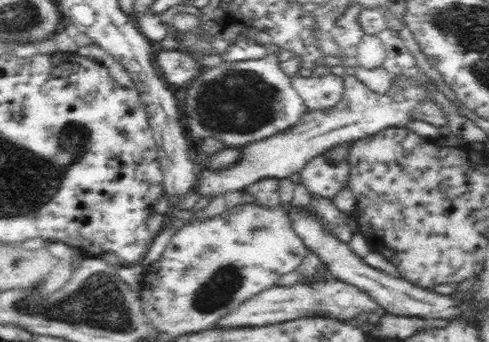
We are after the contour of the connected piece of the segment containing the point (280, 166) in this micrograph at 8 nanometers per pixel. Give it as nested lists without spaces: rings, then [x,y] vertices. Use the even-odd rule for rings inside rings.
[[[344,75],[344,94],[336,106],[318,111],[310,110],[289,130],[248,144],[242,149],[240,158],[230,167],[204,169],[198,176],[194,191],[212,199],[224,192],[244,191],[246,186],[264,178],[288,178],[294,172],[300,173],[309,160],[332,148],[354,143],[388,127],[404,127],[412,120],[410,112],[430,98],[416,80],[396,76],[392,78],[393,86],[384,95],[380,95],[366,89],[354,76]]]

